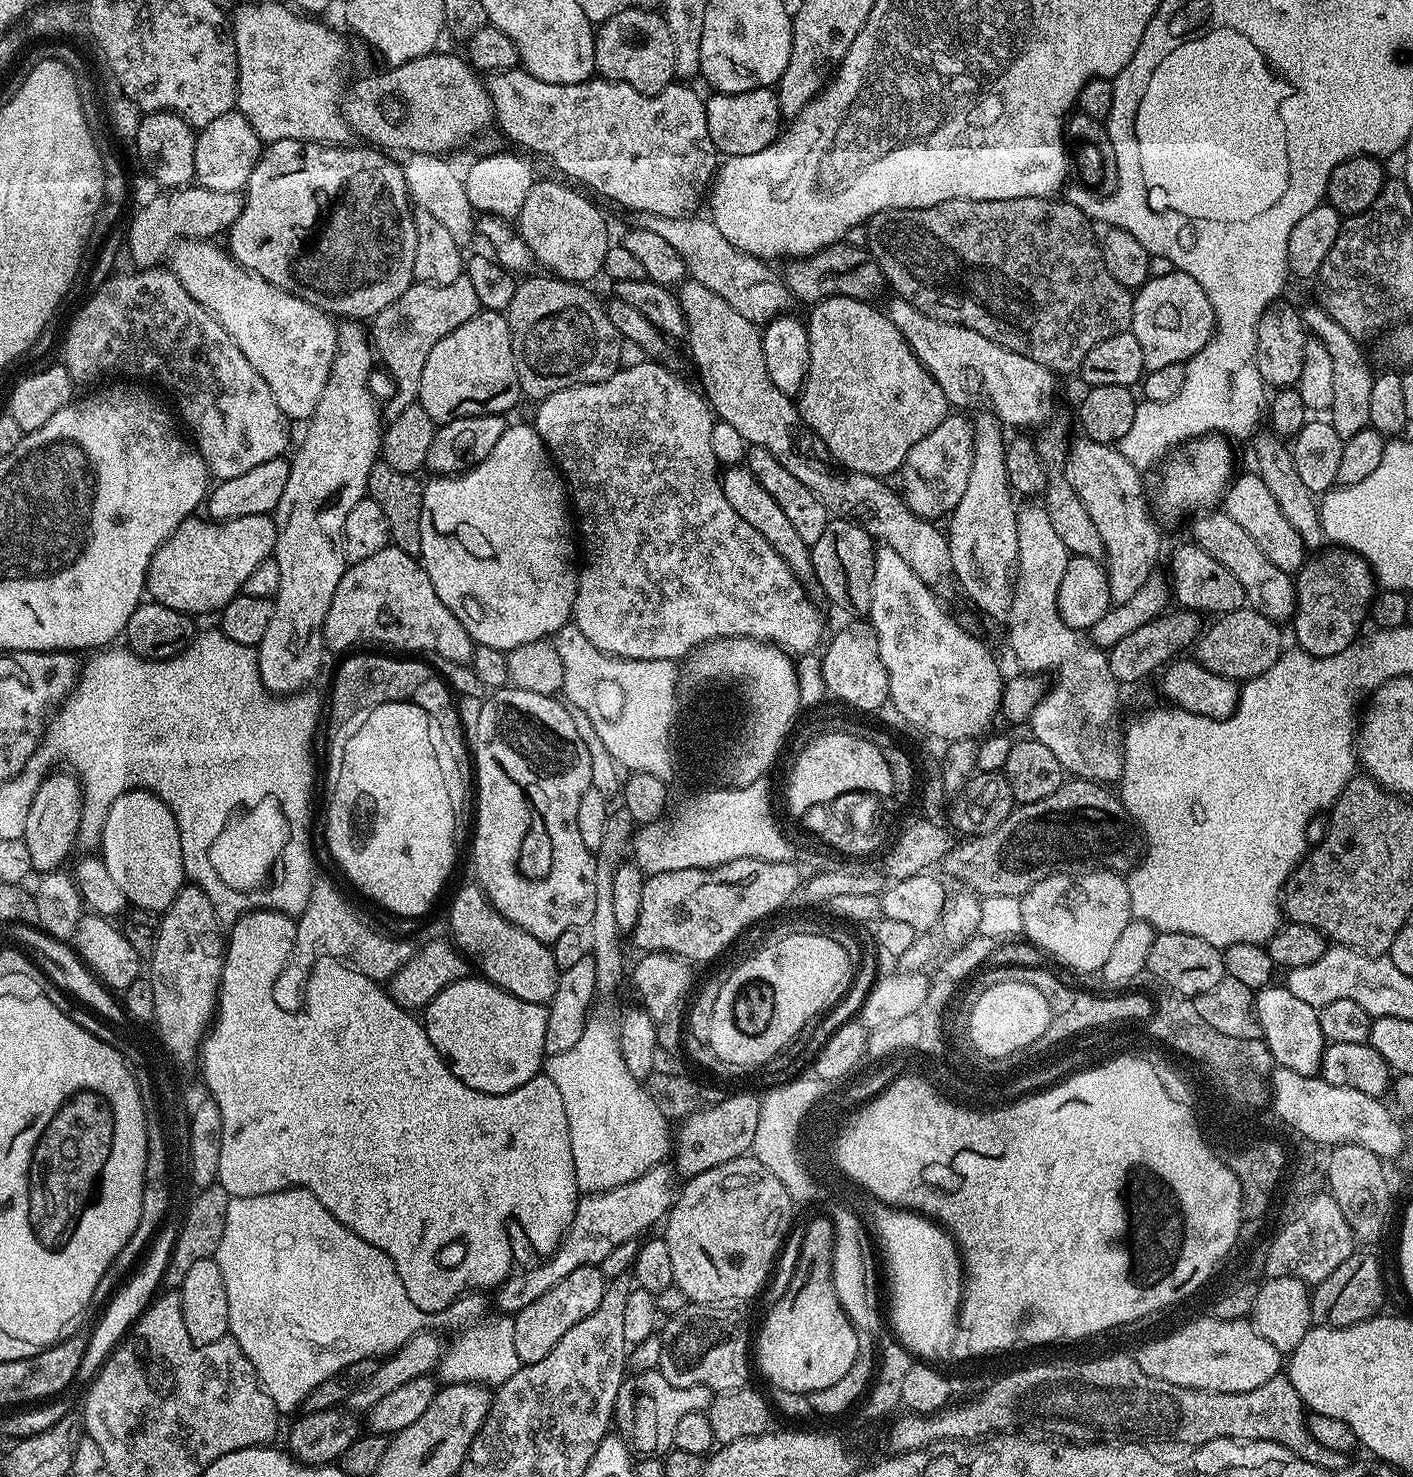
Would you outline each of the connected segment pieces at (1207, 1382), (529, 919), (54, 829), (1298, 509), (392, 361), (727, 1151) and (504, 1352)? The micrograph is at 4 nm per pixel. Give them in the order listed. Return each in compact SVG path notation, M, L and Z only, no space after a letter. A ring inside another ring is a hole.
M1247 1319L1241 1320L1192 1320L1189 1324L1181 1326L1177 1332L1172 1332L1169 1336L1160 1336L1157 1340L1152 1340L1149 1344L1141 1346L1134 1352L1136 1365L1150 1378L1158 1378L1162 1382L1170 1382L1174 1386L1183 1388L1193 1388L1203 1392L1225 1392L1234 1394L1235 1392L1249 1392L1258 1390L1258 1386L1266 1386L1270 1378L1281 1375L1282 1354L1262 1334L1258 1334Z
M511 686L493 691L482 703L482 715L478 717L478 730L474 734L474 796L476 792L476 837L472 840L472 860L476 863L476 876L484 895L492 903L499 915L505 916L514 926L526 930L526 934L534 934L534 938L551 942L558 934L575 928L587 929L594 917L595 906L595 855L582 842L582 834L578 834L578 802L582 802L582 794L592 787L590 778L590 754L586 750L586 742L582 742L574 718L570 718L568 708L556 696L546 694L530 694L530 690Z
M56 770L44 777L38 786L34 798L30 802L30 810L26 814L24 823L23 842L24 849L28 852L28 862L40 874L55 872L61 867L63 860L72 852L72 847L77 847L80 835L80 815L84 809L84 798L79 780L68 770Z
M1268 430L1257 431L1251 437L1251 444L1252 452L1256 455L1255 471L1262 478L1262 482L1266 482L1266 490L1274 494L1274 502L1278 502L1278 510L1282 510L1282 514L1286 516L1286 522L1298 532L1305 549L1312 550L1320 543L1325 543L1326 537L1322 530L1317 497L1310 490L1306 490L1298 470L1294 470L1289 445Z
M462 274L454 282L449 284L422 284L413 282L411 286L386 310L382 310L370 320L370 343L375 355L384 363L386 371L392 375L392 384L396 387L396 393L392 396L386 412L389 417L396 416L406 406L417 403L422 386L422 366L450 330L458 330L462 322L470 322L476 313L481 311L478 295L470 284L470 278ZM372 324L372 328L371 328Z
M744 1096L729 1100L727 1104L713 1108L712 1112L706 1112L688 1124L688 1128L681 1136L680 1144L674 1148L675 1171L681 1177L684 1175L684 1178L691 1178L710 1170L714 1166L722 1166L726 1162L744 1155L741 1149L748 1150L748 1141L752 1139L755 1130L756 1102L752 1100L752 1097Z
M508 1316L502 1320L492 1320L469 1330L465 1336L447 1345L438 1365L439 1379L444 1384L480 1384L487 1382L492 1386L505 1384L519 1368L518 1354L514 1354L514 1319ZM484 1380L489 1380L484 1381Z

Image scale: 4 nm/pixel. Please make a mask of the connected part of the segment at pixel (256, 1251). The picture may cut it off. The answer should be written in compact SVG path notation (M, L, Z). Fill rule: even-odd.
M304 1188L229 1199L226 1230L222 1230L222 1242L218 1242L214 1259L218 1270L222 1270L222 1282L226 1282L230 1306L228 1331L242 1346L242 1354L254 1366L254 1374L258 1374L260 1385L280 1414L295 1413L315 1388L354 1362L387 1358L412 1336L431 1328L440 1330L448 1316L452 1320L468 1320L480 1312L481 1297L476 1294L461 1296L446 1311L429 1315L418 1310L410 1302L391 1258L342 1226Z

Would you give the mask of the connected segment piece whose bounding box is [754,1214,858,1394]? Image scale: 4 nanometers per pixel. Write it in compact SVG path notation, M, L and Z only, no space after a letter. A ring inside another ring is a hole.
M827 1215L816 1216L804 1228L804 1237L800 1240L800 1253L796 1256L796 1269L784 1288L784 1293L776 1300L776 1305L768 1312L764 1325L760 1328L760 1337L754 1340L754 1360L760 1363L760 1372L769 1380L772 1388L781 1388L801 1393L823 1390L833 1386L854 1364L858 1354L858 1337L854 1326L839 1304L835 1292L835 1278L832 1273L834 1262L835 1230Z

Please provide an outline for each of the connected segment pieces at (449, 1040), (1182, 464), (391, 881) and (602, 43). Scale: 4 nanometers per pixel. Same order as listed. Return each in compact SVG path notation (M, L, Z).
M472 979L456 980L441 990L423 1009L422 1023L430 1042L434 1042L438 1054L448 1063L448 1069L462 1083L479 1092L501 1096L510 1090L518 1090L518 1086L530 1082L530 1078L541 1071L546 1060L544 1043L549 1009L542 1004L514 998L514 994L494 986L489 980Z
M1218 434L1201 436L1183 447L1184 456L1169 455L1159 469L1160 489L1156 492L1155 511L1157 508L1164 516L1184 516L1187 512L1200 514L1215 509L1234 476L1232 450L1227 444L1229 443Z
M407 700L392 701L378 706L368 714L366 722L354 729L345 742L345 752L338 758L340 773L336 776L336 785L332 788L332 797L328 800L328 821L324 824L324 836L328 839L328 852L336 859L336 864L348 875L348 880L364 896L369 896L376 904L381 904L388 912L397 912L400 916L424 916L432 908L432 903L440 896L452 867L456 864L456 812L446 782L442 782L442 770L438 770L438 758L434 754L434 745L430 742L428 715L419 703Z
M627 8L604 21L595 29L595 33L596 72L603 79L629 84L647 96L653 96L673 83L676 76L674 42L670 39L670 26L666 26L659 11Z

